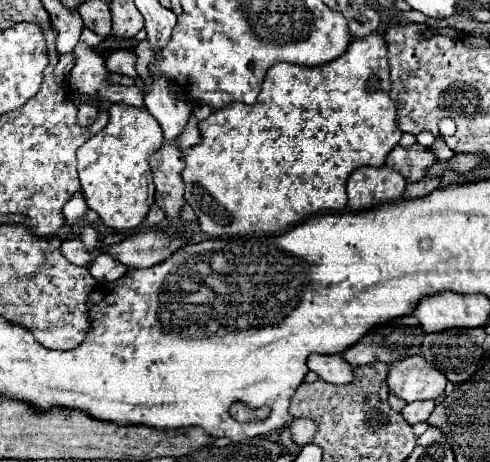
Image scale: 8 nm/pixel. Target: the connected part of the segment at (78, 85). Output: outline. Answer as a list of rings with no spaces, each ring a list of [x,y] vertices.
[[[79,42],[73,54],[77,61],[69,74],[71,90],[101,102],[123,102],[129,106],[143,106],[143,90],[139,90],[137,86],[121,86],[111,82],[111,72],[105,67],[104,58],[91,50],[87,44]]]

